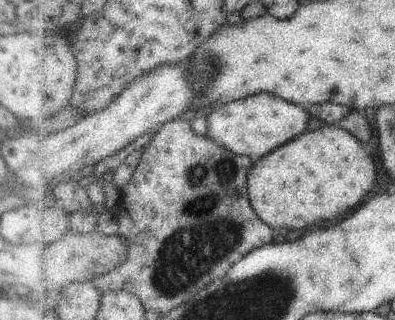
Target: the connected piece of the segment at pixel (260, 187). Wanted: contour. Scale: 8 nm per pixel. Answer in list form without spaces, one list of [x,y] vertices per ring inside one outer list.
[[[321,127],[257,162],[250,174],[252,205],[258,215],[276,229],[308,229],[320,221],[336,221],[358,209],[378,183],[378,163],[367,144],[351,131]]]

